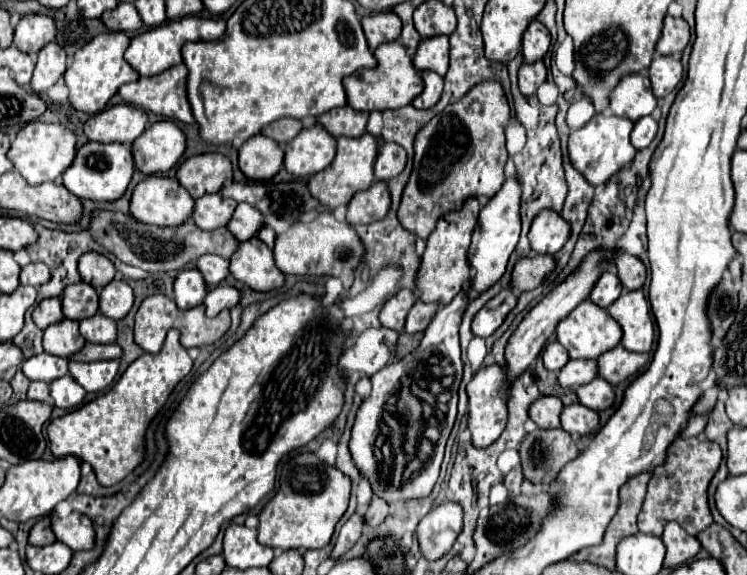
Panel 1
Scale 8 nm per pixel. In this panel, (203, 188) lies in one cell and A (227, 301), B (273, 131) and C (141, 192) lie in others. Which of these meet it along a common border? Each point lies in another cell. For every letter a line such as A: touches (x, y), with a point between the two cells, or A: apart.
A: apart
B: apart
C: touches (185, 188)

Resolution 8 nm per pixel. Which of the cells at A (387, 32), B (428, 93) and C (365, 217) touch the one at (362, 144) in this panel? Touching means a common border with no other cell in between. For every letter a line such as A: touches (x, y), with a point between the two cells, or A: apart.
A: apart
B: apart
C: touches (358, 191)

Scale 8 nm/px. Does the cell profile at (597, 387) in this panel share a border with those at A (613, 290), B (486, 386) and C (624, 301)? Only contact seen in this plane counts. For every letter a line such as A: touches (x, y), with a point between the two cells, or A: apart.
A: apart
B: apart
C: apart

